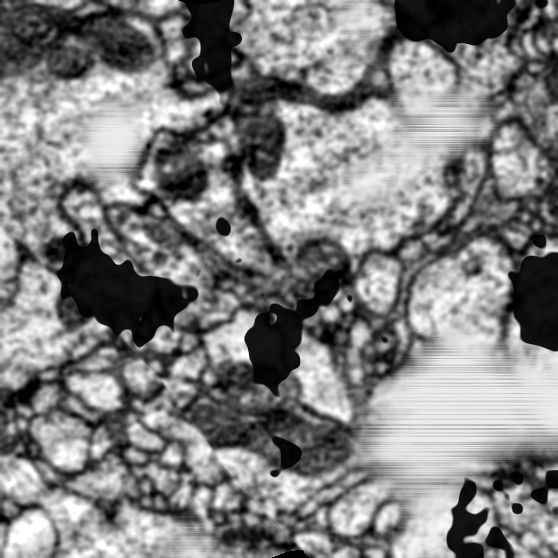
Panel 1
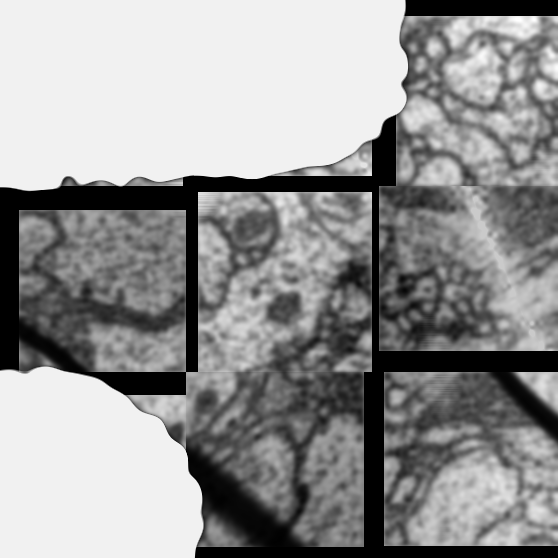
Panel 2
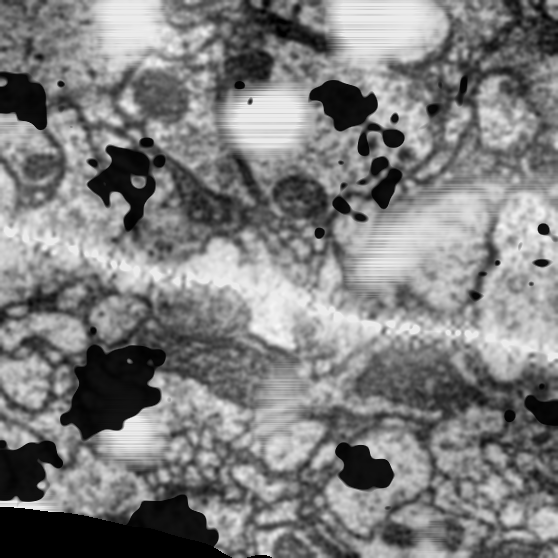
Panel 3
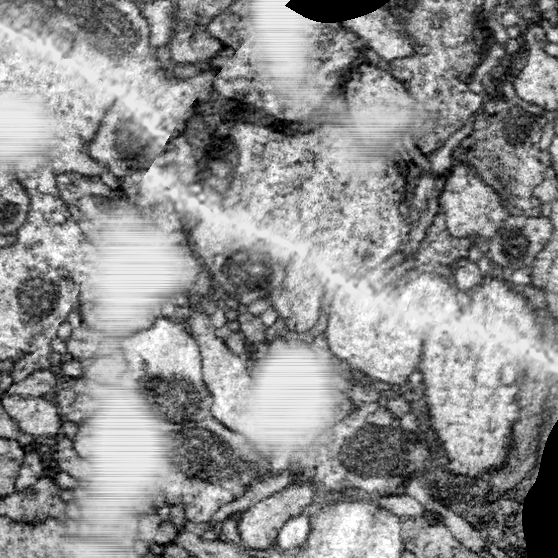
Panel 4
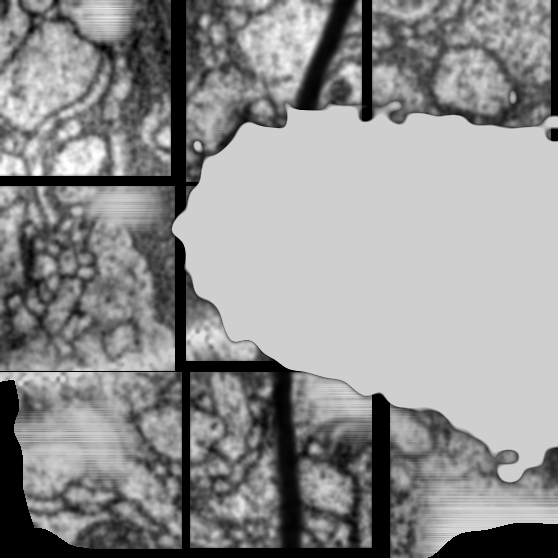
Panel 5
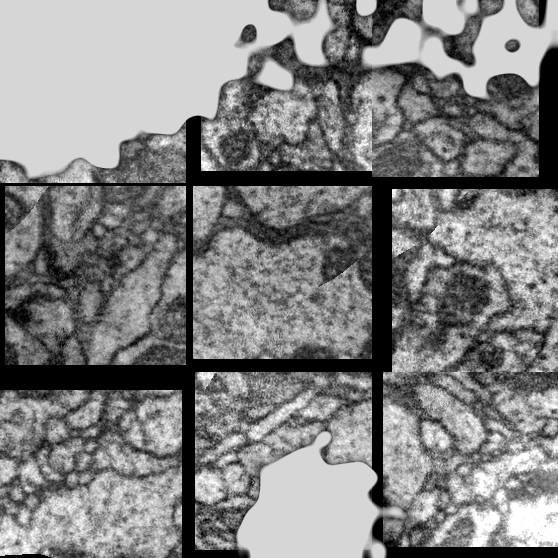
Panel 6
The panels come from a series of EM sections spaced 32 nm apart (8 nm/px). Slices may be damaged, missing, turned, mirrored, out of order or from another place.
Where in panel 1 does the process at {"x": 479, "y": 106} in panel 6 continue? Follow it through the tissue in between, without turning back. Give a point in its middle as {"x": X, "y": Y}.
{"x": 63, "y": 309}

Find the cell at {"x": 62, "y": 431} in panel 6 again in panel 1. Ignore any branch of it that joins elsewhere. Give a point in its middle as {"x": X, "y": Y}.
{"x": 171, "y": 457}

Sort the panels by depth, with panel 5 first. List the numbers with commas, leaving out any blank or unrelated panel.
5, 2, 3, 1, 4, 6

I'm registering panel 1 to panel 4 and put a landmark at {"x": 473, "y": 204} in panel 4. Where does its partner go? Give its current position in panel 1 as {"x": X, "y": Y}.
{"x": 521, "y": 165}

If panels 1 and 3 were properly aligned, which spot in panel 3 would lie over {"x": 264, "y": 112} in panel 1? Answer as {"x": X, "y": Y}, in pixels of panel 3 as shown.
{"x": 254, "y": 45}

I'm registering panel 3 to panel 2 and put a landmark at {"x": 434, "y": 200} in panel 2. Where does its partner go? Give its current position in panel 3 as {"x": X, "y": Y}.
{"x": 186, "y": 369}

